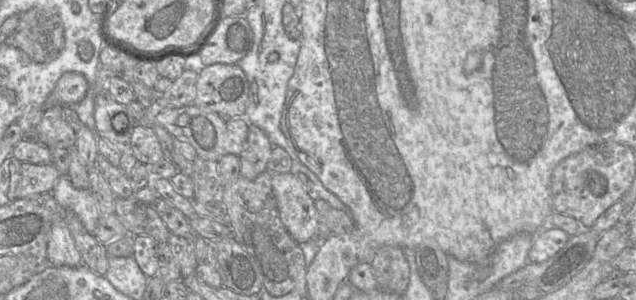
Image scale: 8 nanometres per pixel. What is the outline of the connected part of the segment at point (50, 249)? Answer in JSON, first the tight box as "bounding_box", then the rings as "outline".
{"bounding_box":[47,216,82,267],"outline":[[[63,216],[52,225],[47,246],[47,259],[49,265],[55,267],[78,267],[82,264],[81,255]]]}

